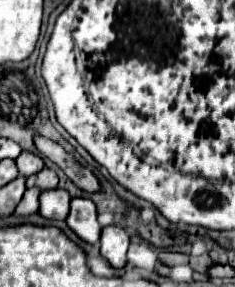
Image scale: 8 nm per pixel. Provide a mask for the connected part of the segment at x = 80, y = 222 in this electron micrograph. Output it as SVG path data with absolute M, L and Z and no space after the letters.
M86 197L72 199L66 223L86 243L96 243L100 239L102 227L96 221L96 205Z

